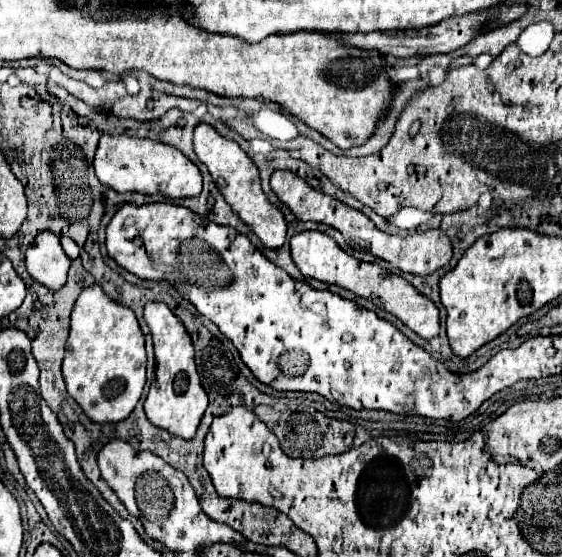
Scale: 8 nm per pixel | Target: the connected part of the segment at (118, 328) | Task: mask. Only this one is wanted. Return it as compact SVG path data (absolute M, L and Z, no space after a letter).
M100 285L86 287L72 309L62 373L68 393L96 423L124 421L142 397L146 383L144 335L134 311L112 301Z

